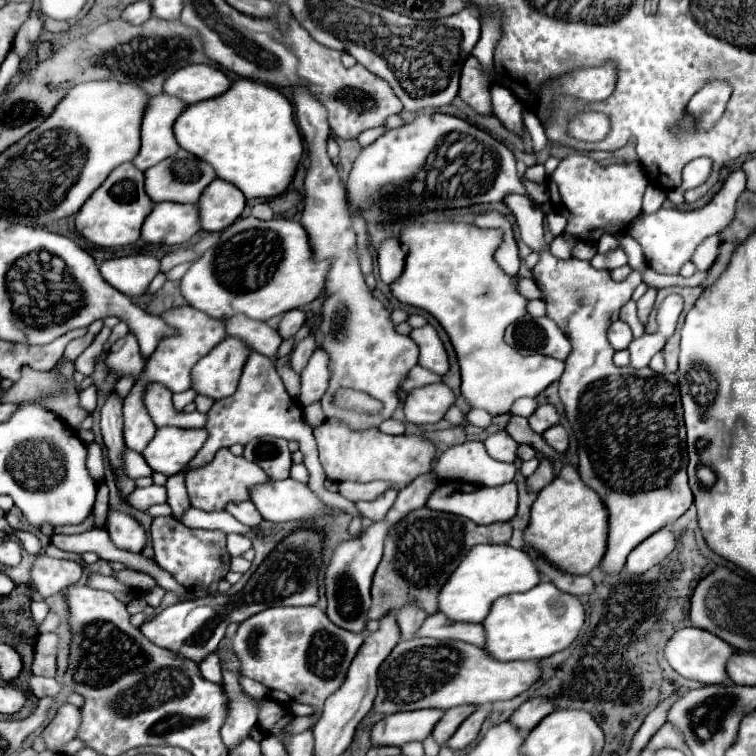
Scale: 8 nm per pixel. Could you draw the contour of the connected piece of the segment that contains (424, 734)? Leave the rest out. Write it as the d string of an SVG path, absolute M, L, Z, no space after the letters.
M414 710L384 716L372 730L372 744L404 746L406 742L426 740L442 716L444 710Z

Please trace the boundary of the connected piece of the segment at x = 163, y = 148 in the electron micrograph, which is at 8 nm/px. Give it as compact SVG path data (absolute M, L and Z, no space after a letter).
M158 94L150 98L150 104L142 122L142 148L134 158L134 166L142 172L162 162L166 156L178 152L178 142L174 136L174 122L184 112L186 102L170 94Z

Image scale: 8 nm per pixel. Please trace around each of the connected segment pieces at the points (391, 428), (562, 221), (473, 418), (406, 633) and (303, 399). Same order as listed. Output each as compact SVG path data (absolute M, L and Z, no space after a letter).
M392 418L392 420L384 420L384 422L380 424L380 430L382 430L384 434L404 434L406 424Z
M550 212L546 216L546 221L549 231L552 232L554 236L556 236L556 234L562 234L562 228L566 226L566 218L564 218L564 216L558 214L558 212Z
M470 410L468 412L468 422L486 430L492 424L492 416L486 410Z
M406 604L402 610L396 612L396 622L400 626L402 640L410 640L416 636L418 628L422 626L422 620L426 618L426 612L422 612L416 604Z
M318 348L306 368L300 374L302 380L302 394L300 394L300 404L306 408L308 404L320 400L328 388L330 382L330 368L328 368L328 356L322 348Z

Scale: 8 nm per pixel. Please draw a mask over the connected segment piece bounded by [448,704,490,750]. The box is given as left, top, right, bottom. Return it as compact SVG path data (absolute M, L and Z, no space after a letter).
M490 704L478 706L476 712L474 712L472 716L468 716L468 718L462 722L462 726L458 728L458 732L448 740L448 748L452 748L452 750L462 750L462 748L466 748L470 742L474 742L476 736L478 736L478 732L480 732L480 726L482 726L484 718L488 716L488 712L490 712Z

